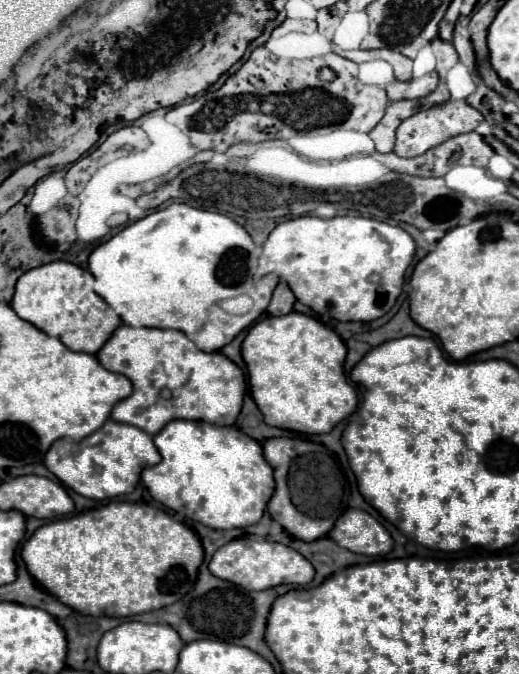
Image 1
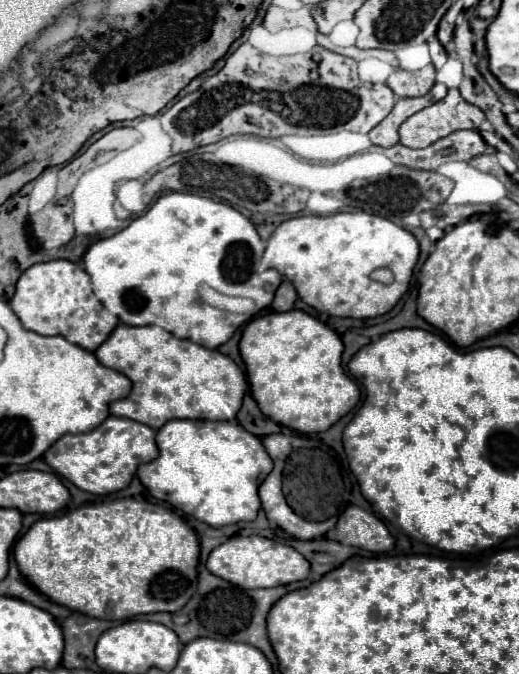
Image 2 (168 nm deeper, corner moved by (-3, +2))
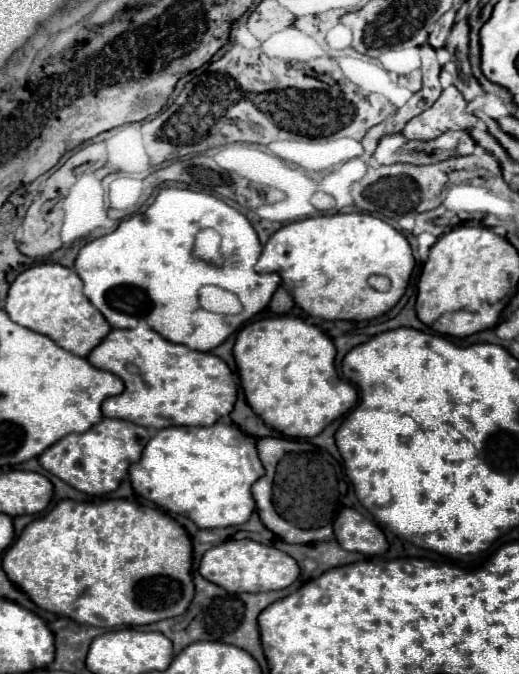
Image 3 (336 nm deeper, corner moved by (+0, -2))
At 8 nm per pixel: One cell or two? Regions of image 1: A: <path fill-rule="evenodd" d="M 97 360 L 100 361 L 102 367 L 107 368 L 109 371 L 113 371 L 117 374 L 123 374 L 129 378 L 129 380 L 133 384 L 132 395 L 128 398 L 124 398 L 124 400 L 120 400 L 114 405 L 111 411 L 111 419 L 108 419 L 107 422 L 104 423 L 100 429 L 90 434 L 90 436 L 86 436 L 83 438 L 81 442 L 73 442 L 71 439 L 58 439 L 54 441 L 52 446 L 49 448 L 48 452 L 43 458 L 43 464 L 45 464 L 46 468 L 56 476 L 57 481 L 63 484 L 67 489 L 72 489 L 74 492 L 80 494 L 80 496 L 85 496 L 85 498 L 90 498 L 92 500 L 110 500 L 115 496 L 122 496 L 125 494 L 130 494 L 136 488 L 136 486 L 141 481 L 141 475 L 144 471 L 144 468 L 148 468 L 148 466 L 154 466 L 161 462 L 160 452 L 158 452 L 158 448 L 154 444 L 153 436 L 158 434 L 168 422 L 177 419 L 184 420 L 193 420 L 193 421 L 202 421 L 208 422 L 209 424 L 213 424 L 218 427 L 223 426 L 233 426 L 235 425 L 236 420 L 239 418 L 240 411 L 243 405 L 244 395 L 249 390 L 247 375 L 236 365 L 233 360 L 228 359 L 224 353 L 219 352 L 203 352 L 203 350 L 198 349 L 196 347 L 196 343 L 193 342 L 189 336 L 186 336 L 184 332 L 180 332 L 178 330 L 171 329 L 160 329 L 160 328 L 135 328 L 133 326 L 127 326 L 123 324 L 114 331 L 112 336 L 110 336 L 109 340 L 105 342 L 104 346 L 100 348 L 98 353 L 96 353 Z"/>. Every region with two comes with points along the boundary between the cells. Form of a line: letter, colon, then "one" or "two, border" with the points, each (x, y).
A: two, border (110, 419), (139, 427), (152, 436)

